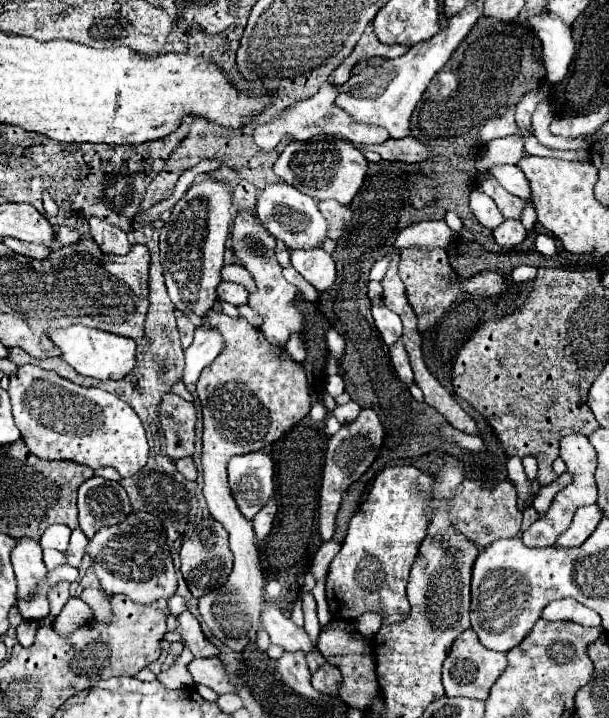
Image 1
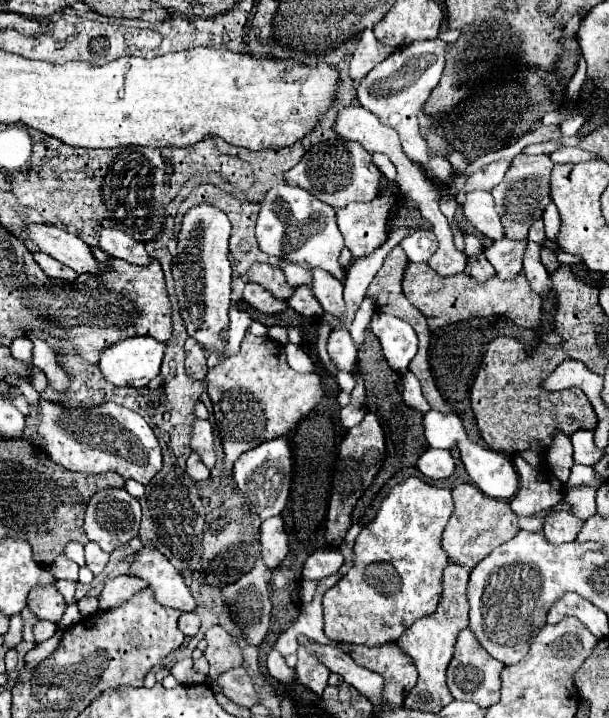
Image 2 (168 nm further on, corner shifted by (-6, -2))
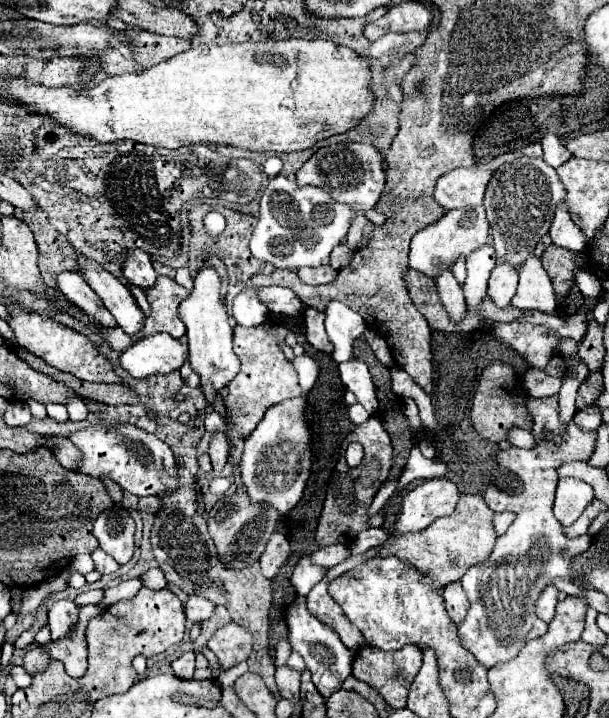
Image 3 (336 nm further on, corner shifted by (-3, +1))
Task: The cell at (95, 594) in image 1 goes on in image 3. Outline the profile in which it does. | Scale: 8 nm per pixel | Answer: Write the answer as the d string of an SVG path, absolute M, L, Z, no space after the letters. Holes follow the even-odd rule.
M87 604L87 606L79 606L79 620L75 624L75 630L69 638L57 640L57 642L49 642L47 650L49 656L55 660L61 660L65 664L65 670L69 672L69 676L83 676L87 670L87 642L85 642L85 628L89 618L97 616L101 612L99 606L95 604Z

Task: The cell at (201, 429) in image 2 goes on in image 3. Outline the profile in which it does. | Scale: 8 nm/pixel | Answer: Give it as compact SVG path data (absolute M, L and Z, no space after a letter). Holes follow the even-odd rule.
M215 430L213 432L213 438L209 442L209 458L211 458L211 464L213 464L213 470L221 470L225 464L227 464L227 454L229 454L229 444L227 444L227 438L221 430Z

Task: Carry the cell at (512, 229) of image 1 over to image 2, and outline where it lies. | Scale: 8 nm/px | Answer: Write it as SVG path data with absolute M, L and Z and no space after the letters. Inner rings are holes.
M500 239L494 241L490 247L484 249L488 261L494 265L496 275L502 277L502 281L510 281L522 271L522 257L524 257L526 241L510 241Z

